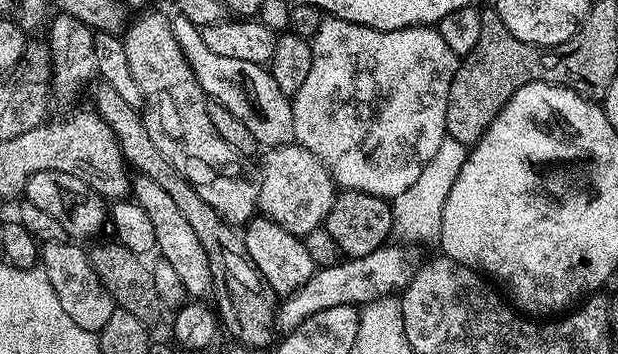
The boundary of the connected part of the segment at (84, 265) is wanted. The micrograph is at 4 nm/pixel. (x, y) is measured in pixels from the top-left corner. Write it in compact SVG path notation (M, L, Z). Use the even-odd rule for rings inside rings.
M47 240L39 248L39 267L47 274L47 282L51 282L51 290L55 290L55 298L59 298L59 306L67 310L67 314L78 324L83 326L83 330L100 333L103 326L107 326L114 310L113 296L105 289L105 283L99 274L93 269L93 262L88 251L84 252L82 245L77 242L64 240Z

